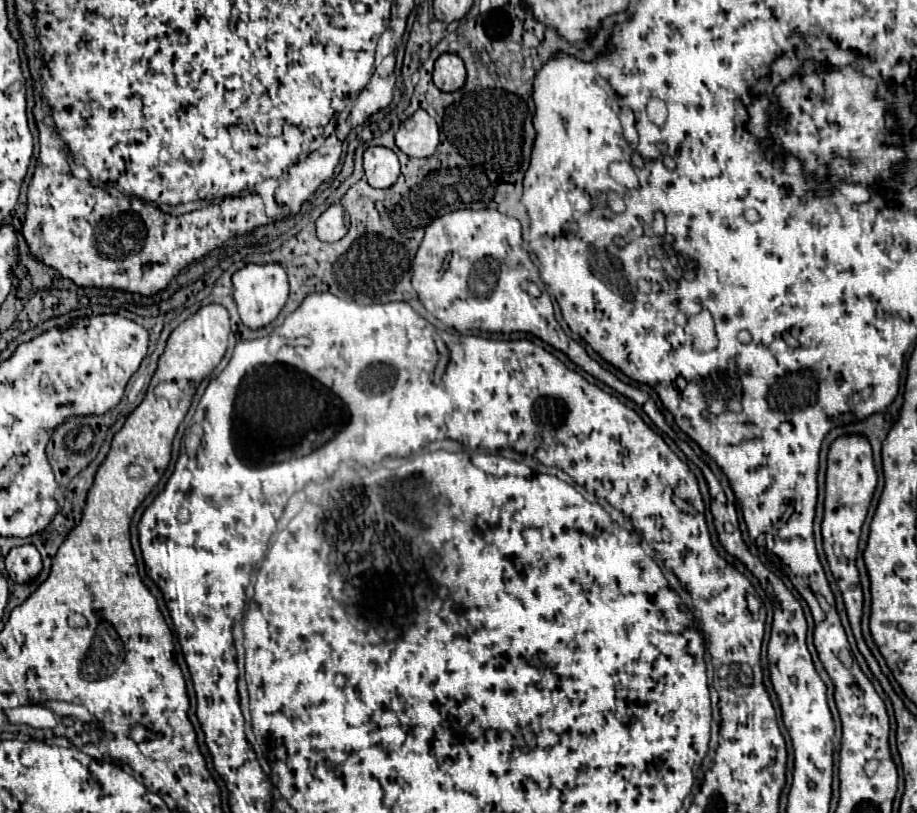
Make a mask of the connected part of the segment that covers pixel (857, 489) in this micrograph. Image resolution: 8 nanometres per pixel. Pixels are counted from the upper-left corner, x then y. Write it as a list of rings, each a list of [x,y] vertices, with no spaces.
[[[842,436],[838,438],[828,452],[828,472],[826,472],[826,502],[824,502],[824,520],[822,520],[822,546],[830,566],[830,572],[836,578],[838,588],[842,590],[848,620],[852,630],[858,632],[858,622],[862,618],[862,586],[856,568],[856,552],[860,528],[866,520],[872,494],[876,490],[876,468],[872,460],[870,442],[864,436]]]

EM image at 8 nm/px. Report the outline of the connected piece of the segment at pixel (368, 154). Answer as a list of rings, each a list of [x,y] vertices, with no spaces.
[[[374,146],[364,152],[364,170],[370,186],[390,188],[400,174],[400,162],[390,148]]]

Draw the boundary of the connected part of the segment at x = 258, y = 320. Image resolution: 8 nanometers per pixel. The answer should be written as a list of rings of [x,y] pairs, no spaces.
[[[248,264],[232,276],[232,286],[240,320],[250,330],[258,330],[274,322],[288,298],[288,276],[280,264]]]

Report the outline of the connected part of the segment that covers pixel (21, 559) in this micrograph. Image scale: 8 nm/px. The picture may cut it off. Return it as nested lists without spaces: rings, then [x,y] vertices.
[[[32,544],[12,548],[6,556],[6,570],[14,582],[30,582],[42,570],[40,552]]]

